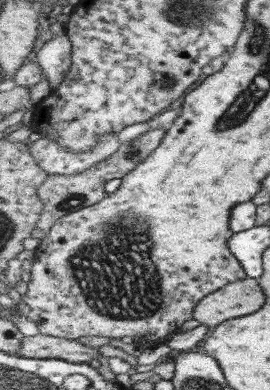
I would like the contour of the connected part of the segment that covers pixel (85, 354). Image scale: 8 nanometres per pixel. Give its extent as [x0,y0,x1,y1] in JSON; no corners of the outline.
[18,334,102,363]

